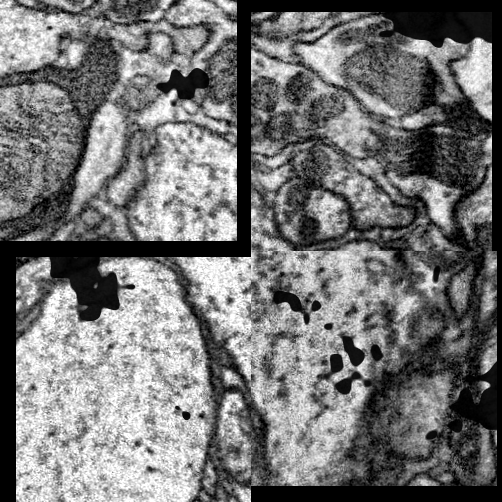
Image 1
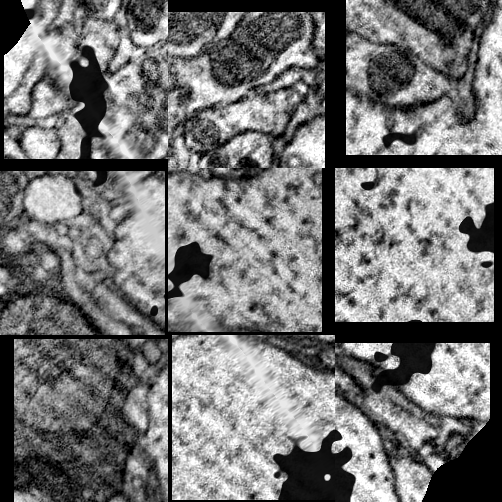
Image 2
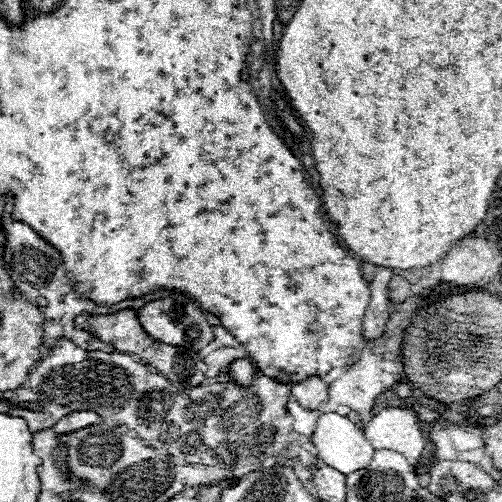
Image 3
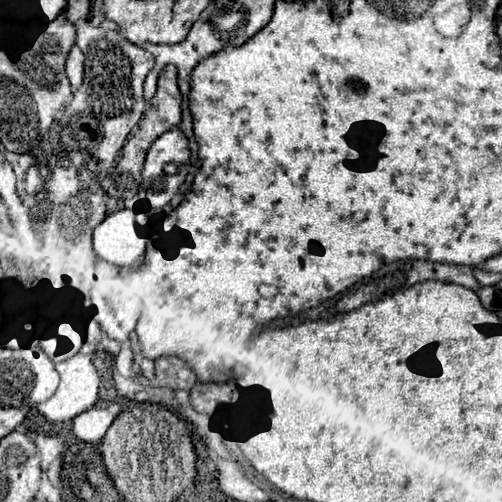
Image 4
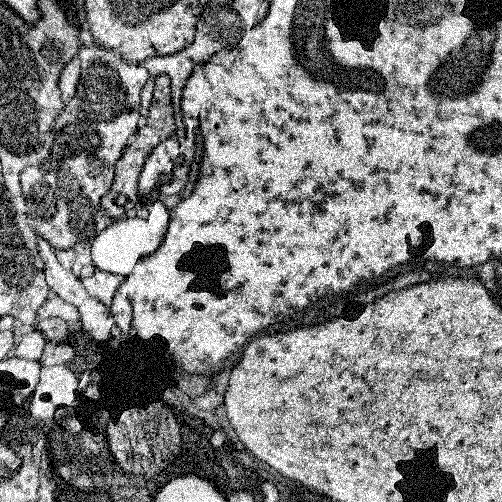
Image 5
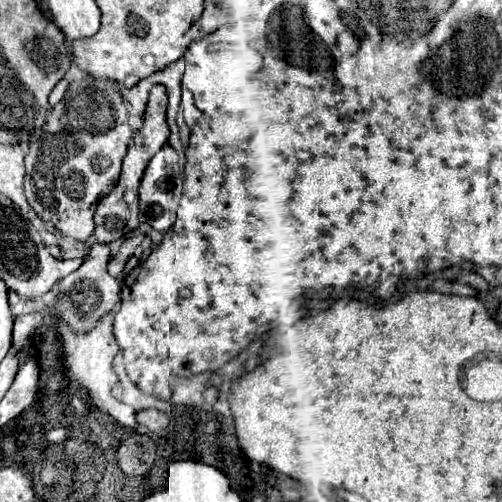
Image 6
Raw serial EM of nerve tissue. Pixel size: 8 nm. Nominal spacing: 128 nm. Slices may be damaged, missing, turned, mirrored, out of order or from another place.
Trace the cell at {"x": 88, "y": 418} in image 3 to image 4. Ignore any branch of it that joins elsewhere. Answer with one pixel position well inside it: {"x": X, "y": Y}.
{"x": 74, "y": 67}

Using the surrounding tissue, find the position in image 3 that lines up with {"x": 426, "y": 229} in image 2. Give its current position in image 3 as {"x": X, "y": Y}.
{"x": 123, "y": 114}

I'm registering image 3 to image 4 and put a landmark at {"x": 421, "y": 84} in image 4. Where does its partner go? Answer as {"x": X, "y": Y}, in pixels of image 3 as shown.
{"x": 82, "y": 78}

